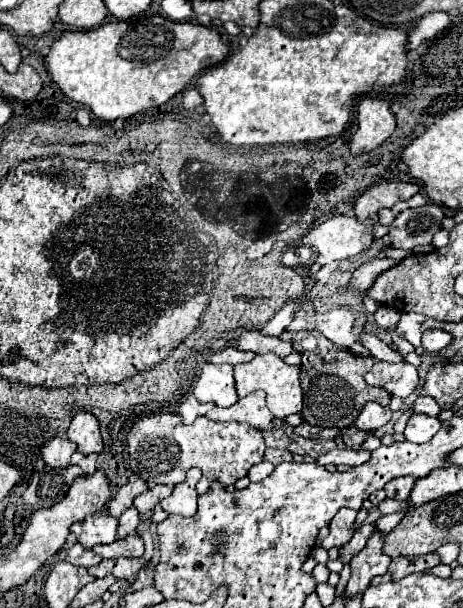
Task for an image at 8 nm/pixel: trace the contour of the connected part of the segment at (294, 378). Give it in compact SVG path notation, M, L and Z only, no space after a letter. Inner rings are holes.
M258 354L250 362L234 366L234 380L236 380L238 396L244 398L250 392L264 390L266 402L268 402L268 406L276 418L286 418L290 414L302 412L304 394L300 388L300 374L302 374L302 368L298 364L296 366L286 364L280 356L274 356L274 354Z

